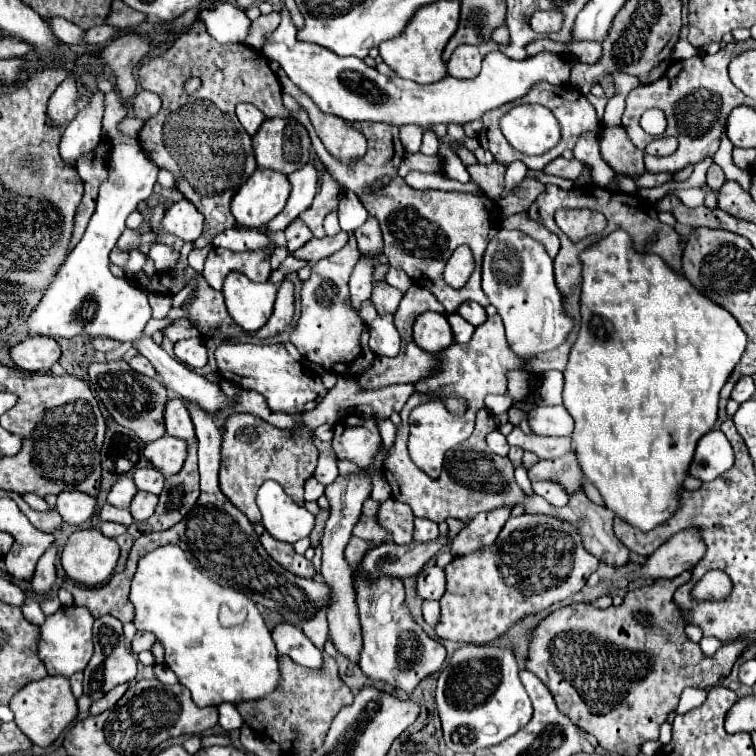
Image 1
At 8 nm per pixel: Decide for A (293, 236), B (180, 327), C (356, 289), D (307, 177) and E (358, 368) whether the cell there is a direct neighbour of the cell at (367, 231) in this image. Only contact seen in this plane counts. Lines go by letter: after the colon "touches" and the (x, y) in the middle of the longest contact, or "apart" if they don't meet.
A: apart
B: apart
C: touches (370, 255)
D: apart
E: touches (356, 244)

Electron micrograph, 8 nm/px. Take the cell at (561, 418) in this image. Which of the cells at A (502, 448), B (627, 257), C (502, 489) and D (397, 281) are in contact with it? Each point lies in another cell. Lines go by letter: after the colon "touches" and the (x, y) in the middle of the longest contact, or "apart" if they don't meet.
A: apart
B: touches (570, 417)
C: apart
D: apart

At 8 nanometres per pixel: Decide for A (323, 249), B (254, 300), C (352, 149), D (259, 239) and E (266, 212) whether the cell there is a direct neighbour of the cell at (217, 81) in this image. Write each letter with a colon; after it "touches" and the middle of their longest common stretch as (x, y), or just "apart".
A: apart
B: apart
C: touches (279, 82)
D: touches (221, 232)
E: touches (235, 193)

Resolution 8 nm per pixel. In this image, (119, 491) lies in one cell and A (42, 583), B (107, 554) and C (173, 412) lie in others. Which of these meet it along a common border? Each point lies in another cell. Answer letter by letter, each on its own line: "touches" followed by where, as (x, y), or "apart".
A: apart
B: apart
C: apart

